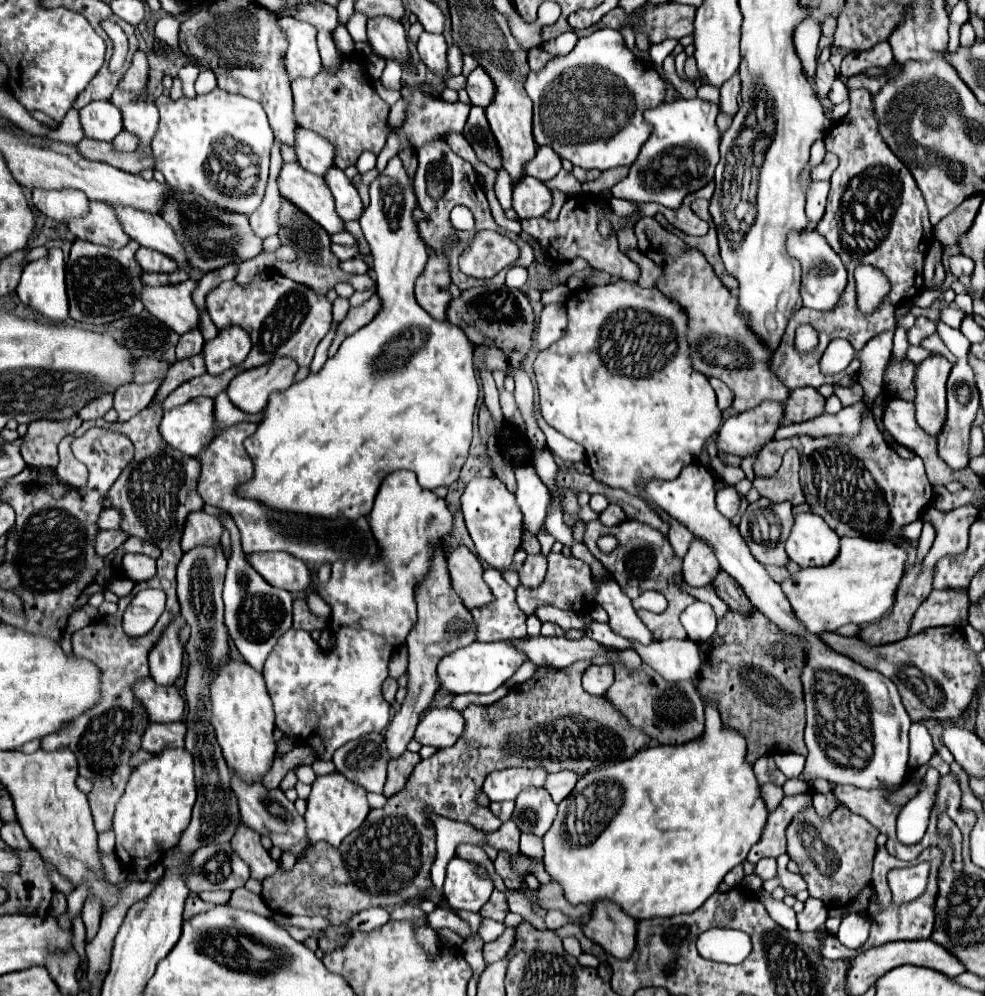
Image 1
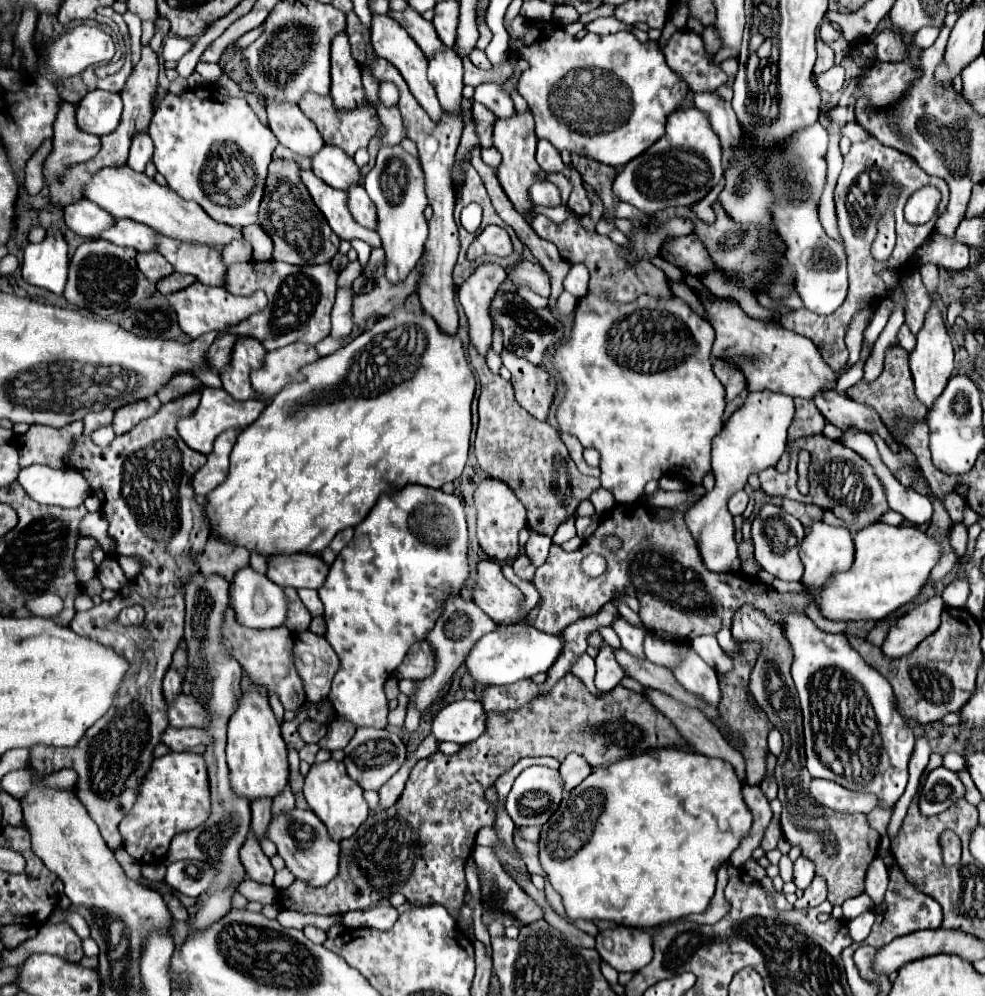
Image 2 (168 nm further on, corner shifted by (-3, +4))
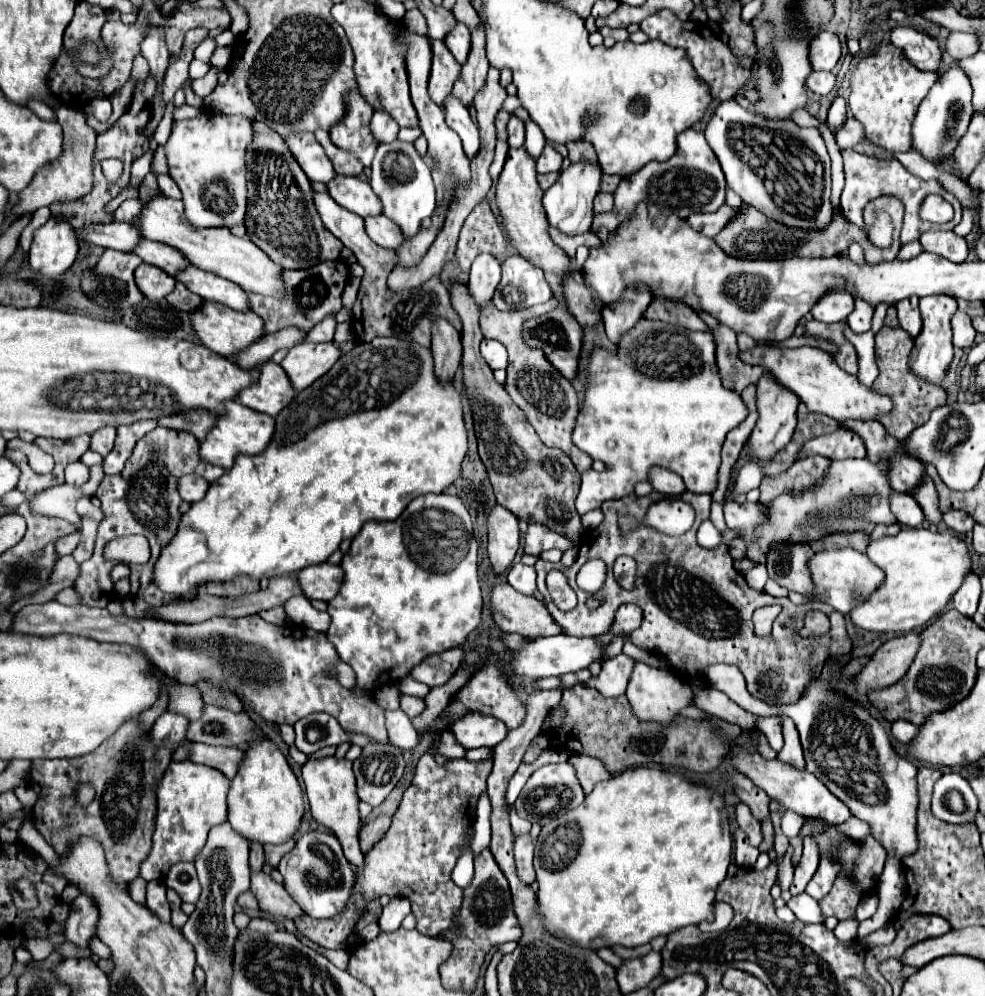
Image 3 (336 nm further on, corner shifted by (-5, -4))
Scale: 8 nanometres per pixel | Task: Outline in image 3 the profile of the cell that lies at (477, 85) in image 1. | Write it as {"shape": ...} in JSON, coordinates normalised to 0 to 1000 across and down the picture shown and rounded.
{"shape":[[[522,114],[516,120],[516,145],[520,149],[528,149],[532,145],[532,122]]]}

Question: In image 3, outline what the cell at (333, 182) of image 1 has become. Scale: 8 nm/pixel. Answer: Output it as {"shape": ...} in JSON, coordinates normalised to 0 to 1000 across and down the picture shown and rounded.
{"shape":[[[384,215],[384,217],[372,217],[370,219],[370,227],[372,227],[372,235],[390,249],[402,251],[408,243],[410,237],[406,237],[406,229],[402,229],[402,225],[398,225],[392,217]]]}

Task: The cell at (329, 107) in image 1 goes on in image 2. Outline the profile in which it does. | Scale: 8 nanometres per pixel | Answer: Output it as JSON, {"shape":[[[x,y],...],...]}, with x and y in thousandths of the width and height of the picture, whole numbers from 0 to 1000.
{"shape":[[[309,94],[309,98],[305,100],[305,110],[321,124],[323,133],[327,135],[329,139],[329,145],[333,147],[343,147],[347,149],[353,157],[359,157],[363,149],[372,149],[374,143],[382,137],[384,133],[384,127],[386,127],[386,120],[382,116],[382,112],[374,106],[368,106],[368,108],[361,108],[361,110],[353,110],[353,112],[343,112],[337,104],[337,98],[335,96],[321,96],[321,94]]]}

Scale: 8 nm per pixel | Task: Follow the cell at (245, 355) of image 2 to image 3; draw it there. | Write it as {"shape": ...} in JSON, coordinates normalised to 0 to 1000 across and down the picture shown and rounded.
{"shape":[[[276,361],[262,365],[260,371],[262,371],[262,382],[252,390],[244,392],[240,402],[256,412],[280,418],[288,408],[294,406],[298,390],[286,367],[278,365]]]}

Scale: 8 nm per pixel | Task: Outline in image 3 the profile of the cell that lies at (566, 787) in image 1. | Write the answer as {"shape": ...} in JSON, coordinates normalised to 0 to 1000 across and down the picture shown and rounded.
{"shape":[[[581,757],[577,765],[583,769],[585,781],[589,783],[589,789],[591,789],[593,797],[601,795],[601,791],[603,791],[605,785],[619,781],[619,777],[615,775],[615,771],[605,761],[599,761],[599,759],[593,759],[593,757]]]}

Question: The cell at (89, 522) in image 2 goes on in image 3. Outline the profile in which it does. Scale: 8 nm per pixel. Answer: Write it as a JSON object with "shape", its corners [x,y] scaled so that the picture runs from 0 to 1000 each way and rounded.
{"shape":[[[75,534],[75,536],[69,536],[69,538],[65,538],[65,540],[61,540],[59,544],[57,544],[57,552],[59,552],[59,556],[61,558],[65,558],[65,556],[73,556],[75,552],[77,552],[77,548],[81,546],[81,534]]]}

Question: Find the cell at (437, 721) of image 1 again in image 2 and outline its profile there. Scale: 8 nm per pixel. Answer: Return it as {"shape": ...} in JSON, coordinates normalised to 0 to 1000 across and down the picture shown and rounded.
{"shape":[[[459,705],[443,717],[439,725],[439,737],[449,745],[475,747],[493,733],[493,719],[495,717],[487,705]]]}

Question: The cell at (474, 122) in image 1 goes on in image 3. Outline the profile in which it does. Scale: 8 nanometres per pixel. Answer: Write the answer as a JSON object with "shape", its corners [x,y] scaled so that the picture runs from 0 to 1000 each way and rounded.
{"shape":[[[508,110],[506,114],[504,114],[504,137],[506,137],[506,141],[514,141],[514,124],[516,124],[516,112],[512,112],[512,110]]]}

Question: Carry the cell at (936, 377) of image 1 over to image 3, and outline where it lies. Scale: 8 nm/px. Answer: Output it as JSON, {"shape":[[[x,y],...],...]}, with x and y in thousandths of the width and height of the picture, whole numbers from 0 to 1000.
{"shape":[[[938,297],[934,299],[934,313],[936,313],[936,333],[928,341],[928,349],[924,355],[924,371],[938,384],[954,388],[962,376],[966,365],[966,331],[964,321],[971,313],[971,301],[966,297]]]}

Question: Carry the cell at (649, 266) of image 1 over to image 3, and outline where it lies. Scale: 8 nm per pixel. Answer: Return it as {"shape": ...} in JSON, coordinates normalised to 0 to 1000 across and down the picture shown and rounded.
{"shape":[[[729,325],[725,331],[721,331],[727,341],[727,365],[731,371],[731,382],[735,390],[753,394],[757,388],[768,386],[776,369],[761,367],[749,361],[749,345],[747,345],[747,333],[735,325]]]}

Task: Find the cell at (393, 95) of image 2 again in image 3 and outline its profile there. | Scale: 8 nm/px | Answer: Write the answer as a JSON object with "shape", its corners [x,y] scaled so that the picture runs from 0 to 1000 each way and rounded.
{"shape":[[[382,110],[380,112],[378,133],[382,133],[382,141],[386,141],[386,145],[400,143],[404,131],[406,131],[406,127],[402,124],[402,120],[392,110]]]}

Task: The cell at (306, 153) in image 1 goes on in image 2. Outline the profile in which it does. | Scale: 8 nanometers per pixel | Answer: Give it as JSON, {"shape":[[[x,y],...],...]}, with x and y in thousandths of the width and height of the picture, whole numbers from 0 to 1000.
{"shape":[[[329,147],[317,159],[317,173],[341,191],[355,191],[359,185],[368,185],[368,175],[361,163],[345,149]]]}

